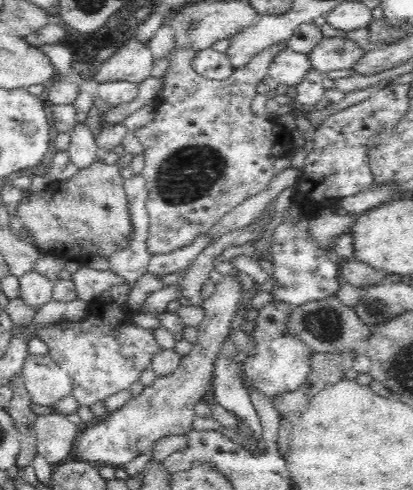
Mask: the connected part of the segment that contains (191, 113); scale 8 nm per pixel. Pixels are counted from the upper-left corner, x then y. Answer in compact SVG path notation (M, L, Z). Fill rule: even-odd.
M288 41L262 50L246 66L234 69L226 80L221 81L208 80L193 69L193 58L198 50L175 48L168 54L170 65L164 75L162 94L154 105L155 119L132 132L144 145L145 167L141 175L146 179L148 187L147 246L150 255L170 254L192 244L193 240L208 232L222 216L270 184L275 175L274 162L291 149L293 136L284 125L269 119L267 115L257 116L252 111L251 103L257 96L258 82L269 74L273 58L286 48ZM212 184L216 184L216 194L212 198L206 198Z

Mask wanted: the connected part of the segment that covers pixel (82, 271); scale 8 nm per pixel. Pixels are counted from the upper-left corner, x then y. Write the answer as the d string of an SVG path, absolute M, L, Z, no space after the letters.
M82 265L72 276L75 282L78 298L90 303L98 298L102 292L116 284L124 284L124 278L114 274L110 269L106 271Z

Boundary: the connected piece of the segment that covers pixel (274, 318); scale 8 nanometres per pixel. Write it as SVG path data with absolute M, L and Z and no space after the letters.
M271 301L259 310L252 332L255 340L254 348L241 364L243 385L247 390L254 388L264 396L278 396L284 392L298 390L310 376L312 370L310 360L315 358L312 356L312 348L286 329L288 316L293 310L293 306L289 303L280 301Z

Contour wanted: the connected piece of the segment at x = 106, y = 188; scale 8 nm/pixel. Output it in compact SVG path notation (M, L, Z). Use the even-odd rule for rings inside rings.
M98 160L80 169L72 178L52 181L44 189L22 199L15 216L9 216L10 230L28 246L34 244L45 254L62 256L67 261L87 255L109 259L127 248L134 232L124 183L118 163L105 164Z

